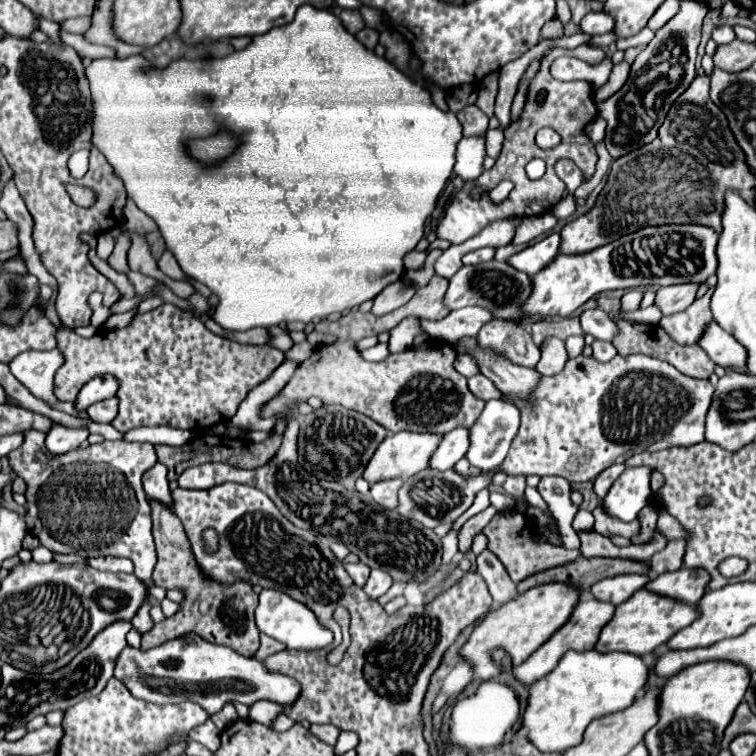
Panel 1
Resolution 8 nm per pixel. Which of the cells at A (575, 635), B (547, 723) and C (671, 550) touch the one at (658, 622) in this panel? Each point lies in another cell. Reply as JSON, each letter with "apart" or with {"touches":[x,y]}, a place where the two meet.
{"A":{"touches":[602,627]},"B":{"touches":[617,650]},"C":"apart"}

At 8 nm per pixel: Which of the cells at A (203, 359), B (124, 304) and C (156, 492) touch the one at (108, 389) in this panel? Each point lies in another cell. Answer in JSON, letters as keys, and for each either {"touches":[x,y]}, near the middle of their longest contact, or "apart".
{"A":{"touches":[95,377]},"B":"apart","C":"apart"}

